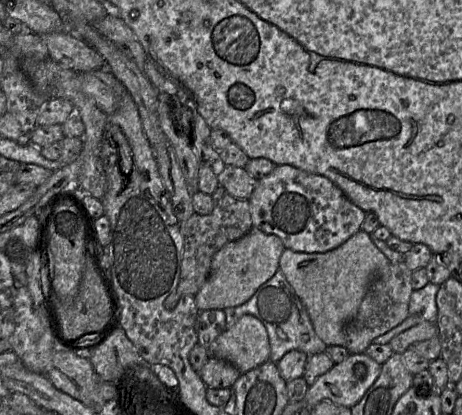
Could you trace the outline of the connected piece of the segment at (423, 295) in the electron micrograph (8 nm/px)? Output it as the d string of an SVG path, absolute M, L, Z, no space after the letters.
M430 282L419 290L413 290L408 306L408 316L390 331L376 337L373 344L387 344L394 336L424 321L436 322L438 290L439 285Z

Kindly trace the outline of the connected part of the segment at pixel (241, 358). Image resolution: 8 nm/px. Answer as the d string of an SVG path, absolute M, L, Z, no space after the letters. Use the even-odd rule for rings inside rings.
M243 315L213 341L208 353L210 357L228 361L243 374L269 359L266 328L254 316Z

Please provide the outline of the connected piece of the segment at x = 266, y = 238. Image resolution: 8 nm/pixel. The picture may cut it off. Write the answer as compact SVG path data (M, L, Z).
M256 227L236 241L225 244L213 257L209 276L197 292L195 303L199 311L235 307L247 302L258 288L279 269L279 259L285 249L281 239Z

